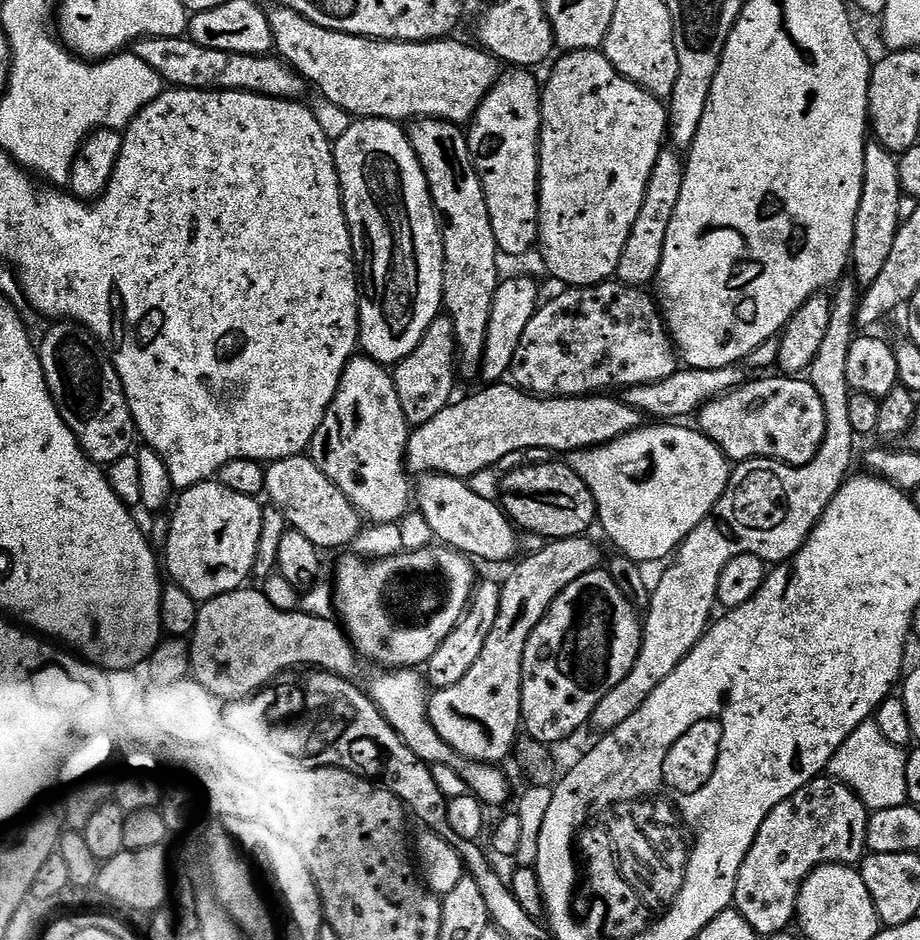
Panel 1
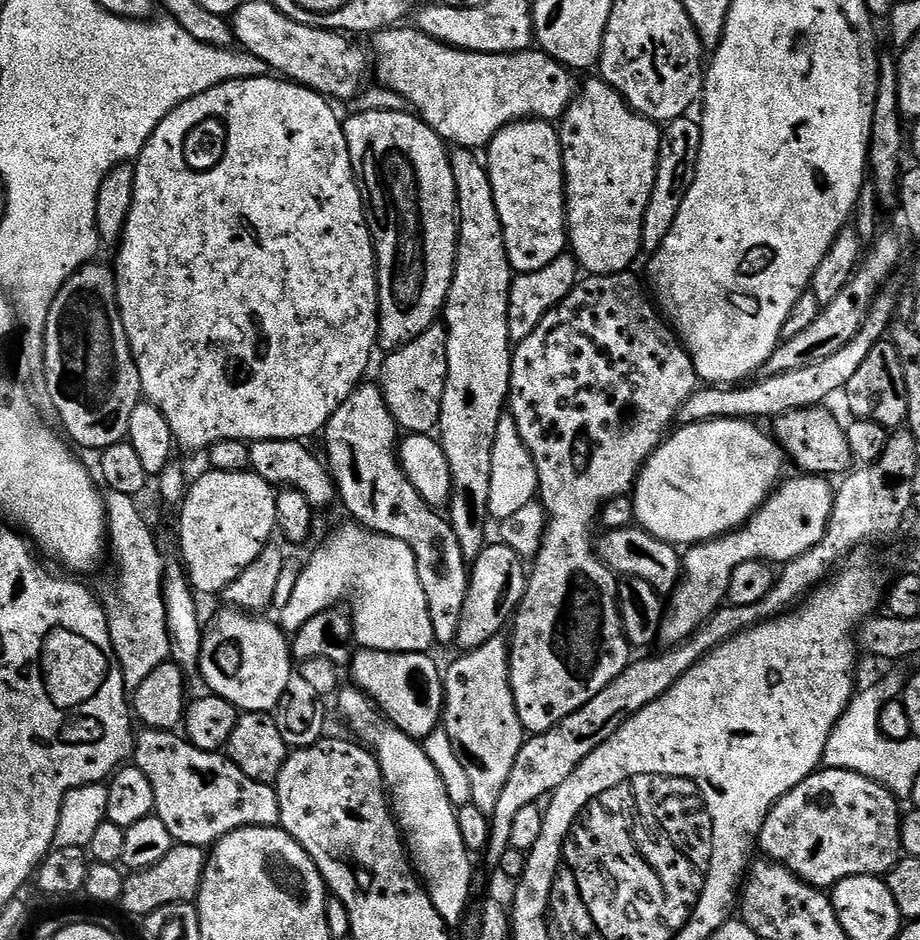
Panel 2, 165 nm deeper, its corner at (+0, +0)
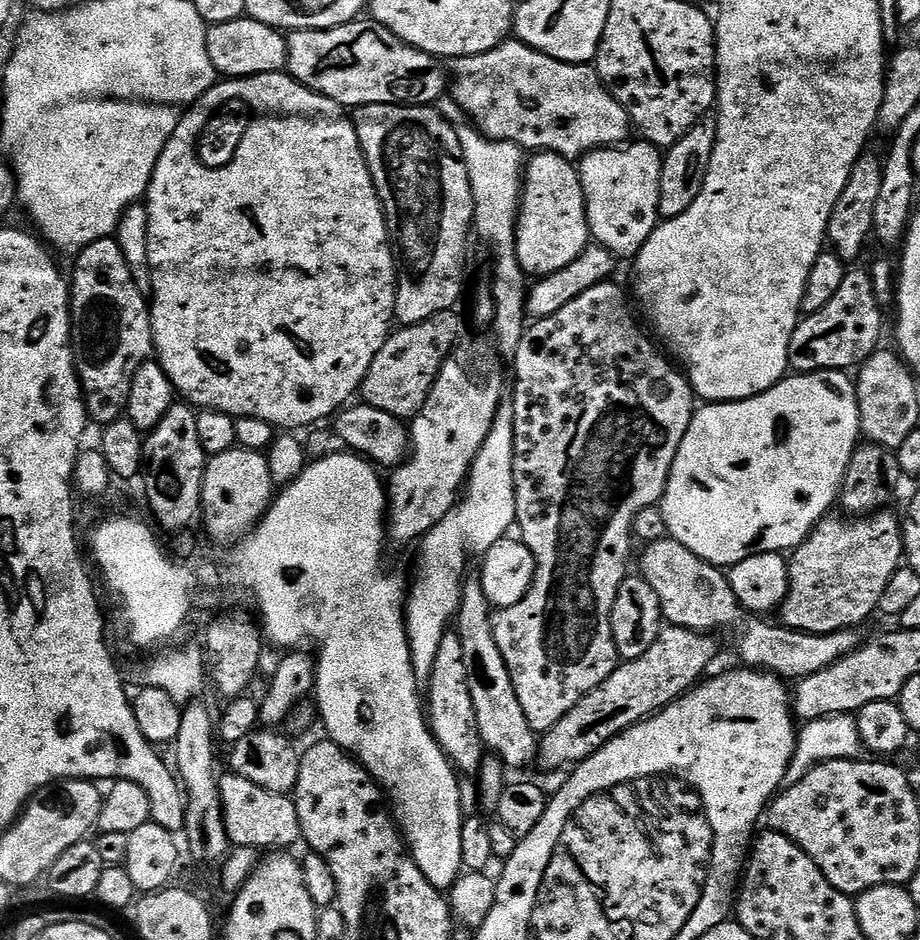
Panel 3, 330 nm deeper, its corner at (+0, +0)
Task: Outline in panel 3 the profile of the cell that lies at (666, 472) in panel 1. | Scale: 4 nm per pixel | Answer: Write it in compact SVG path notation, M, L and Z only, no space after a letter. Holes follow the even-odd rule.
M844 370L788 374L770 390L757 396L751 396L748 400L708 402L700 407L697 407L692 413L692 421L686 430L686 438L682 438L682 446L678 446L678 454L674 458L670 478L666 482L664 497L661 498L658 505L662 510L662 518L666 518L668 536L682 542L682 546L686 546L686 550L698 554L698 558L717 566L731 566L759 552L784 554L789 550L795 550L815 530L817 524L837 507L840 487L844 484L844 475L850 466L850 458L861 443L860 411L853 377Z

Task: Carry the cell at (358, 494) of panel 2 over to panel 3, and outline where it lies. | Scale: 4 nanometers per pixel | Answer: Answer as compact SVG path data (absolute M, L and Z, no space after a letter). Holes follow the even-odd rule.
M455 634L444 636L442 646L438 646L438 658L434 658L432 678L426 686L426 719L432 729L432 737L440 743L440 748L448 755L453 765L461 773L464 771L464 774L479 773L480 765L486 759L486 749L482 738L476 732L474 702L470 702L470 682L466 674L466 662L464 662L462 655L462 642L460 637Z

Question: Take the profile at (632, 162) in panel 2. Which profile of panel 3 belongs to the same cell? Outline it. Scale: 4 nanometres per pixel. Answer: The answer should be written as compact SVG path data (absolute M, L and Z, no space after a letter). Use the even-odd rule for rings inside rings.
M637 139L637 144L631 142L615 148L595 148L585 156L579 157L580 181L586 198L586 214L588 215L588 230L591 239L610 250L618 258L635 257L645 244L646 238L656 229L660 215L660 179L662 178L661 149L655 148L647 140Z

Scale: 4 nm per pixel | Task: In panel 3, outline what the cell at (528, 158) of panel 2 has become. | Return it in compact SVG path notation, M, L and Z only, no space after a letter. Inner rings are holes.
M538 152L529 155L522 177L520 211L516 217L516 257L521 270L532 278L549 276L562 270L564 266L570 266L578 258L578 254L588 249L589 243L586 198L582 190L579 167L556 152Z

